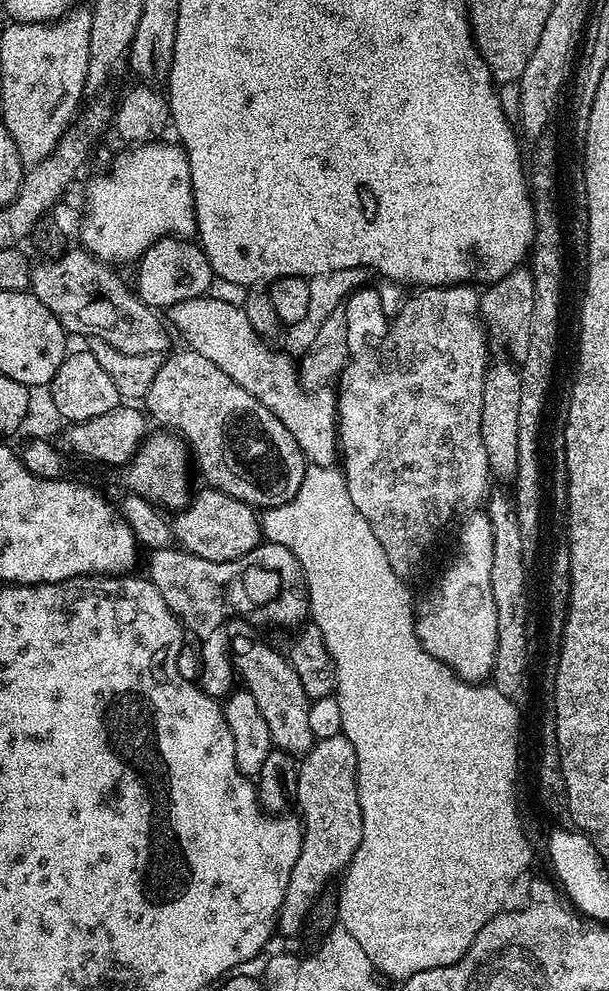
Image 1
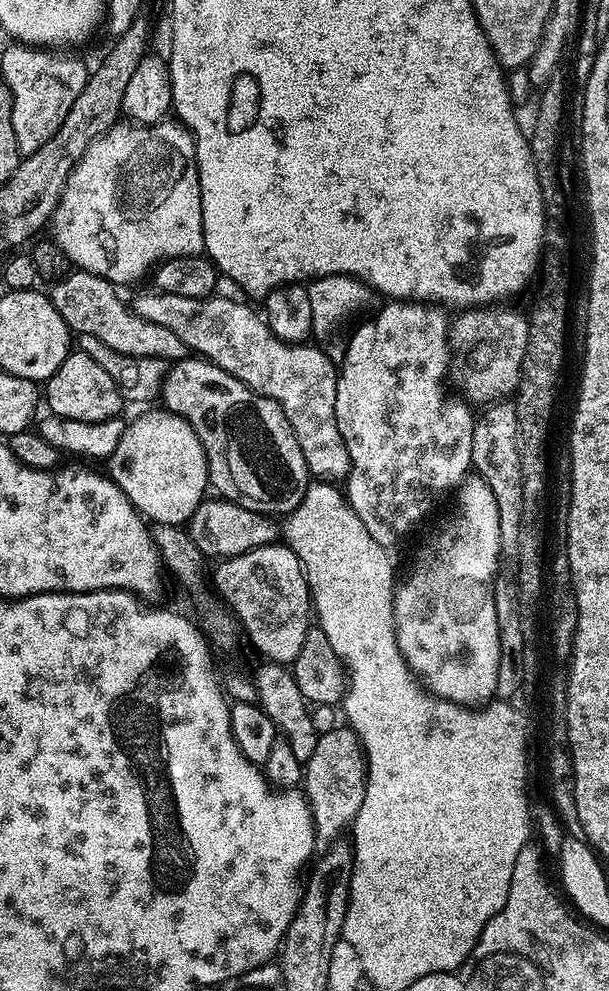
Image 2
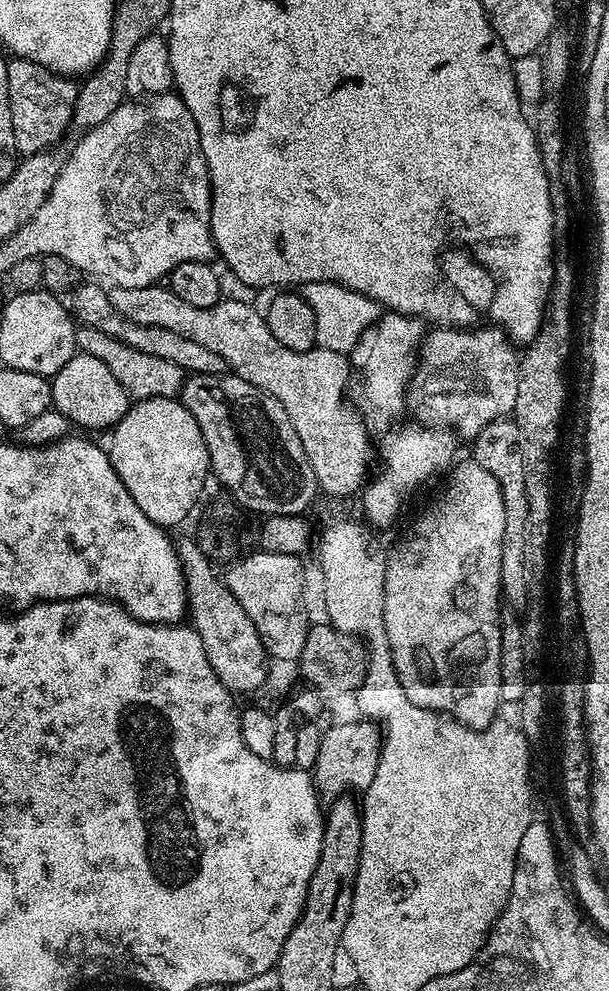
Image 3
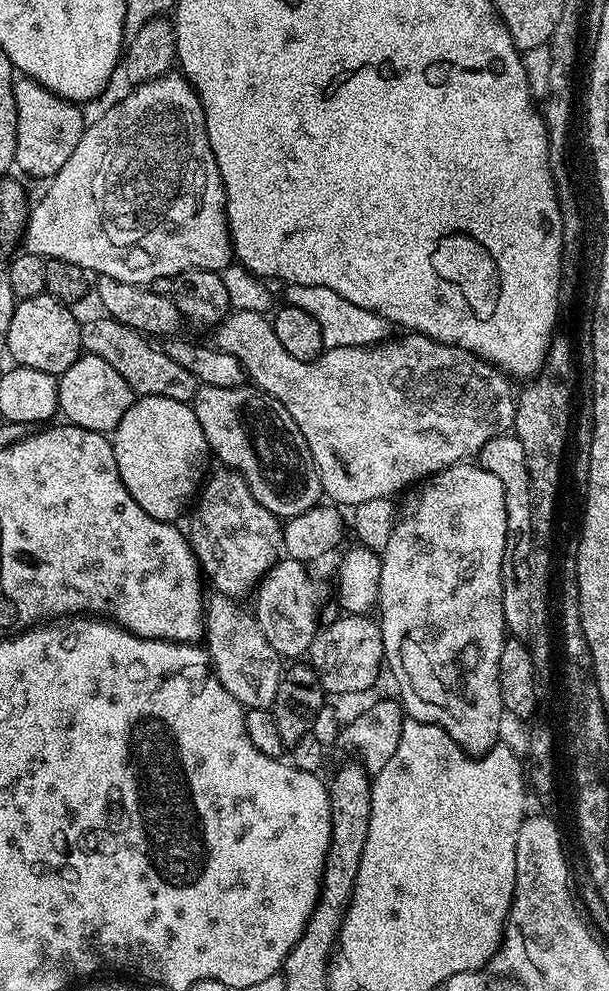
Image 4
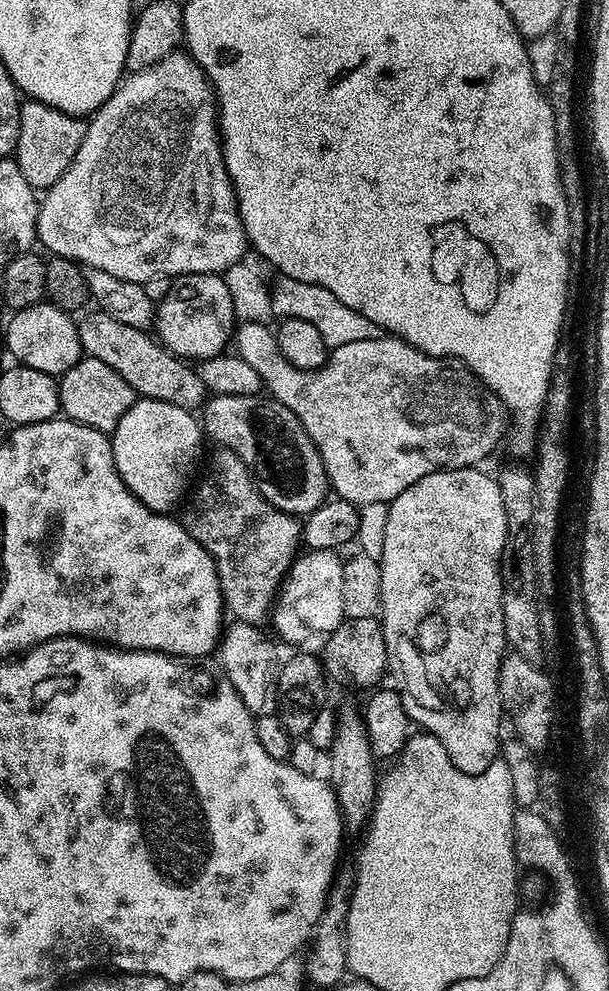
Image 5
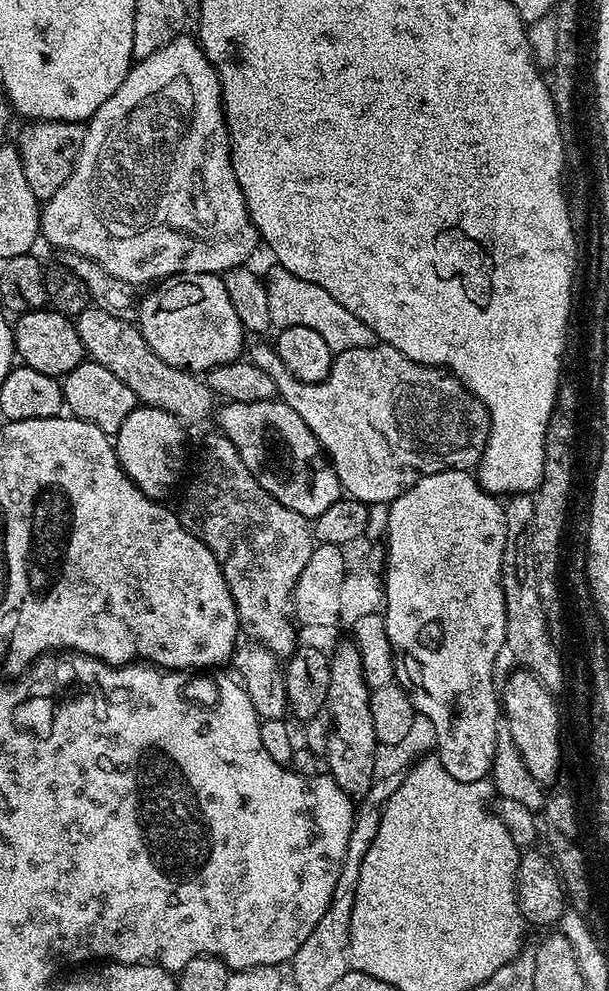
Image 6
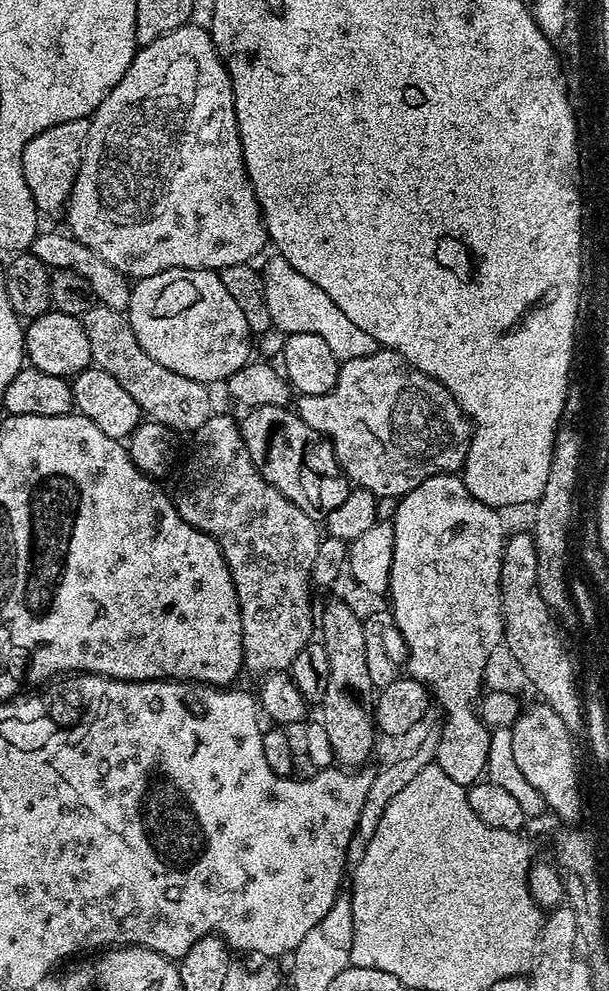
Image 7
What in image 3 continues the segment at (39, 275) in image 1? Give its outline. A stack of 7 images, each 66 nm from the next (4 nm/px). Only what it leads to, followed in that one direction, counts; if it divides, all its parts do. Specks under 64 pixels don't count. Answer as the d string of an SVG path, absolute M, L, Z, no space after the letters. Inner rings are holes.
M81 283L70 296L70 311L83 327L97 328L102 330L102 334L110 334L110 338L118 338L118 342L122 342L126 346L134 346L134 350L142 350L142 354L150 354L153 358L174 362L174 366L178 366L186 374L222 376L229 371L228 363L218 354L214 354L214 350L209 350L206 346L193 342L190 338L181 338L180 335L174 334L170 330L162 330L158 326L138 326L134 322L122 318L122 314L118 314L108 301L107 291L103 287L100 289L99 283L88 283L92 284Z

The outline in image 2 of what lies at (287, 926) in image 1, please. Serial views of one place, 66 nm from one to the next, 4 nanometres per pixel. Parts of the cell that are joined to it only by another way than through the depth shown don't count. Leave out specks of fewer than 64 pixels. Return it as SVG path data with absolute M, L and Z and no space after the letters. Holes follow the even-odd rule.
M337 726L329 732L321 732L314 746L314 754L302 768L302 791L308 799L308 805L314 818L316 839L321 845L327 846L343 837L356 822L356 815L364 801L368 785L368 762L364 758L364 746L356 733L347 726Z

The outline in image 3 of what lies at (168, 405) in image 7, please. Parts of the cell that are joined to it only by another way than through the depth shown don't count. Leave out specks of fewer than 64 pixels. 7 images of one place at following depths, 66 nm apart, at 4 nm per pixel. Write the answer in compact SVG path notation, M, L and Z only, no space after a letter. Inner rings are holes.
M77 327L76 347L79 351L90 354L90 358L98 358L98 362L104 363L110 369L110 374L118 378L122 390L126 390L126 394L133 401L176 398L184 389L186 373L178 366L174 366L174 362L166 362L162 358L142 354L142 350L134 350L134 346L126 346L118 342L118 338L110 338L110 334L102 334L102 330L97 328Z

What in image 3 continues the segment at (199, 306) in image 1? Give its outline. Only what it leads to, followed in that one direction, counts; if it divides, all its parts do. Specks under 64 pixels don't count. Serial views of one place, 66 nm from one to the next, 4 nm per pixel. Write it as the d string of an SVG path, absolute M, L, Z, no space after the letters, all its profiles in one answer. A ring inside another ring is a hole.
M159 283L148 288L112 286L107 294L108 301L122 318L138 326L170 330L181 338L190 338L214 350L214 354L228 363L231 375L250 382L258 391L282 402L282 410L286 410L298 434L298 442L302 442L302 450L306 450L310 470L316 475L316 487L323 495L325 492L328 496L355 497L363 489L370 476L368 463L372 456L374 460L374 444L363 419L348 416L344 409L344 387L350 384L347 355L320 347L309 352L286 350L286 346L270 334L270 326L259 311L255 312L252 304L221 299L212 308L190 306L190 302L182 302L171 287Z

